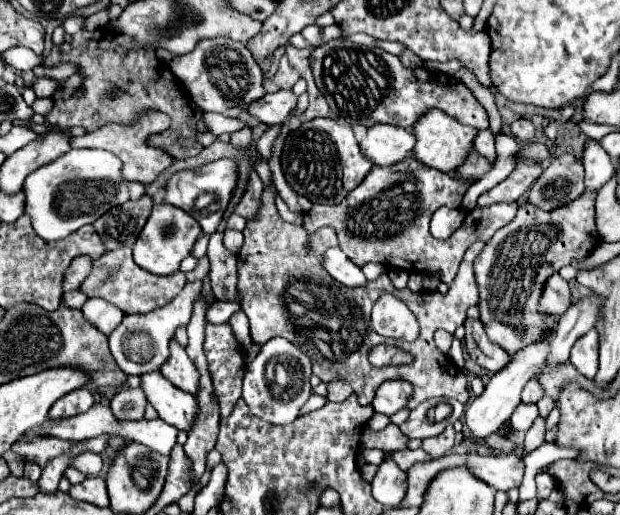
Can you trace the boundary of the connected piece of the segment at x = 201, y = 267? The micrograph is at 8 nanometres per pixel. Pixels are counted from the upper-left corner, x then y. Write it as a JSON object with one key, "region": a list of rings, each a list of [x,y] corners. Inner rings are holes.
{"region":[[[204,256],[204,258],[200,258],[200,260],[198,260],[198,266],[196,266],[192,272],[188,272],[188,274],[186,274],[186,280],[188,280],[188,282],[202,280],[202,278],[208,274],[208,268],[210,268],[210,264],[208,264],[208,258]]]}

